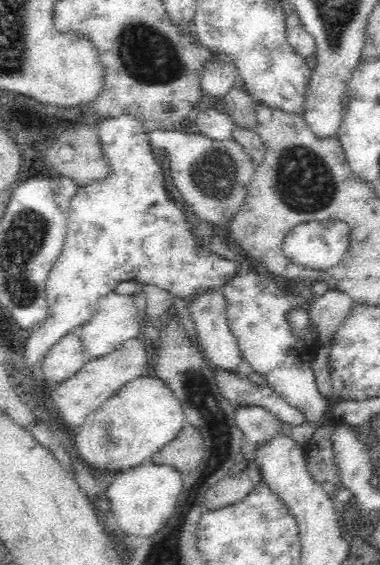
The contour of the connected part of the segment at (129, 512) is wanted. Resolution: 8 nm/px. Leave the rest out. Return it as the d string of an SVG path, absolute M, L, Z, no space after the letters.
M147 460L137 467L131 466L117 470L111 481L107 481L105 491L101 491L111 501L112 520L128 535L147 536L163 527L177 506L183 491L183 473L169 463L155 463Z

